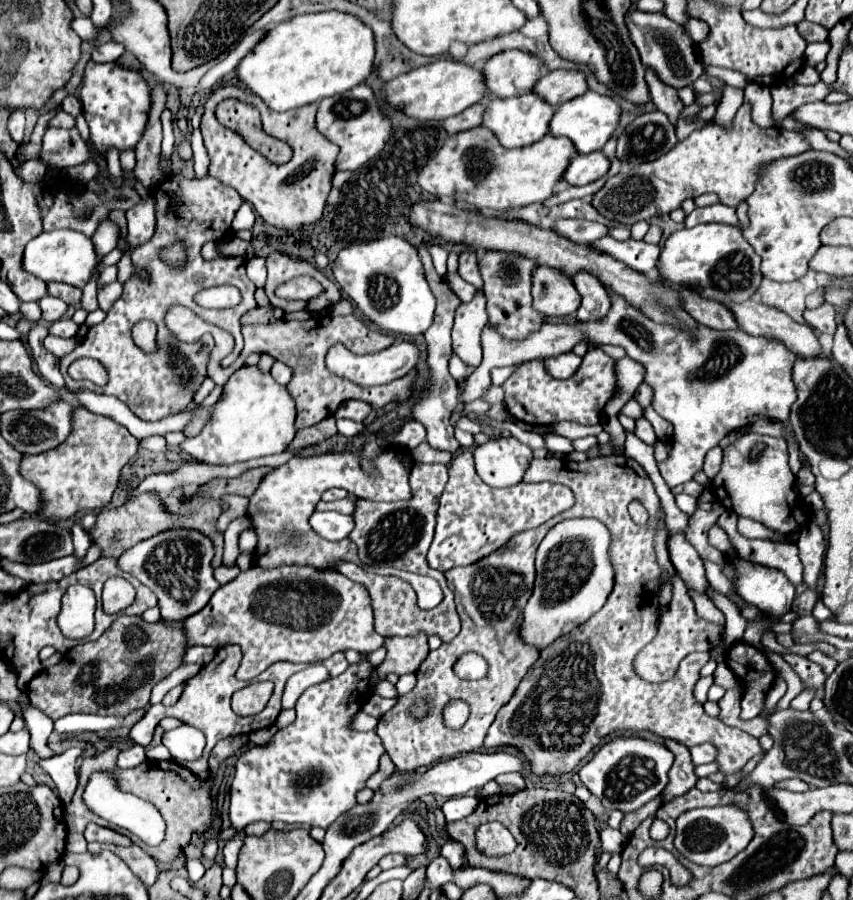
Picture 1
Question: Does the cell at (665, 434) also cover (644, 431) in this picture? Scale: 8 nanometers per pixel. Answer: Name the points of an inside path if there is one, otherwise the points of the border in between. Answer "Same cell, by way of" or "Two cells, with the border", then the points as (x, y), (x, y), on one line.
Two cells, with the border (643, 417), (646, 418), (646, 420), (649, 420), (650, 424), (652, 424), (652, 426), (654, 427), (658, 440)

